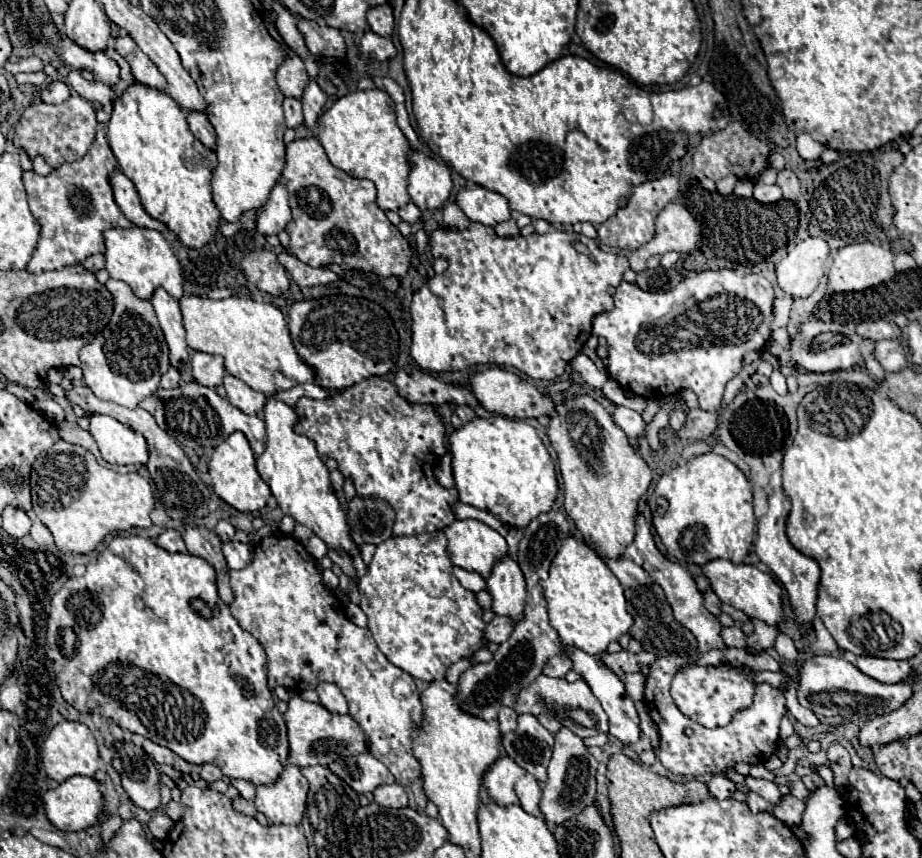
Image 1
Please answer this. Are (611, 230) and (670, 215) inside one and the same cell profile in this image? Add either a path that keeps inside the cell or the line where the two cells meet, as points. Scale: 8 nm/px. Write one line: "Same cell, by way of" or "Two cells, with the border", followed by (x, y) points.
Two cells, with the border (627, 252), (637, 250), (637, 248), (649, 242), (650, 239), (653, 239), (655, 231), (654, 219), (667, 204), (679, 200)

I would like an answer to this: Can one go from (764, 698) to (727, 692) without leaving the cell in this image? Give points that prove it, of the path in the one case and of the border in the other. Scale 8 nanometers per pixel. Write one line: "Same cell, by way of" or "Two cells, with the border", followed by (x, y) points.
Two cells, with the border (732, 721), (738, 713), (741, 713), (741, 710), (749, 709), (752, 706), (754, 689), (758, 685), (768, 682), (771, 686), (780, 689)

